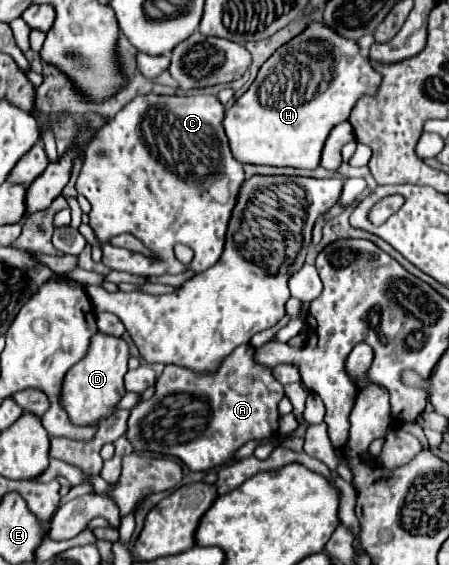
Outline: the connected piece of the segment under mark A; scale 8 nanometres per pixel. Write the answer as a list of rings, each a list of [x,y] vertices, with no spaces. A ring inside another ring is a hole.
[[[244,344],[244,346],[238,346],[226,360],[224,364],[220,366],[220,370],[216,374],[194,374],[190,370],[184,370],[180,366],[166,366],[164,372],[158,376],[156,380],[156,386],[154,386],[154,396],[148,400],[148,402],[142,402],[138,406],[132,408],[132,414],[128,418],[128,432],[126,436],[132,440],[134,444],[134,450],[136,452],[142,452],[142,450],[148,450],[148,452],[154,452],[154,454],[162,454],[162,456],[174,456],[174,458],[180,458],[190,470],[212,470],[216,466],[222,466],[226,462],[232,460],[234,452],[244,446],[246,442],[250,440],[256,440],[256,438],[270,438],[272,434],[278,432],[278,402],[284,398],[284,386],[280,382],[276,382],[276,378],[272,376],[272,368],[268,366],[256,366],[256,348],[250,346],[250,344]]]

